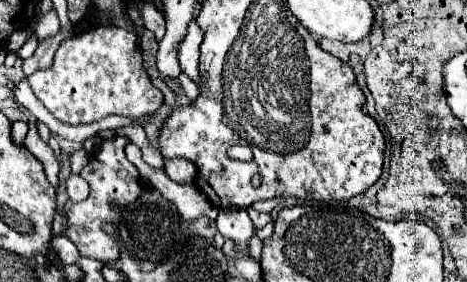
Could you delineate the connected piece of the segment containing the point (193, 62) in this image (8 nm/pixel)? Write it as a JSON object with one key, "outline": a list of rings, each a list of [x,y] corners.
{"outline":[[[191,20],[187,36],[179,46],[179,64],[181,64],[181,70],[197,86],[201,84],[201,76],[199,76],[199,44],[201,44],[201,40],[203,40],[201,28],[195,24],[195,20]]]}

